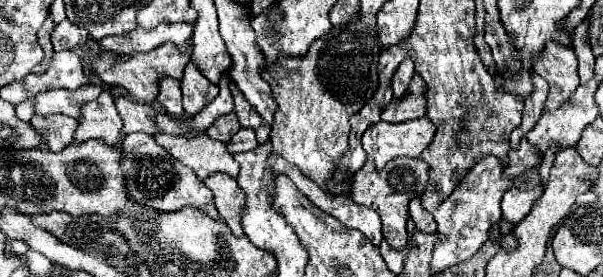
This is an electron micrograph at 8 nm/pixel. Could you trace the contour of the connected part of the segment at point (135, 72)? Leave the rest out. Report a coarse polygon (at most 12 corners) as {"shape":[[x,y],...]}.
{"shape":[[173,44],[119,58],[87,56],[109,86],[153,102],[161,76],[181,78],[191,56]]}

